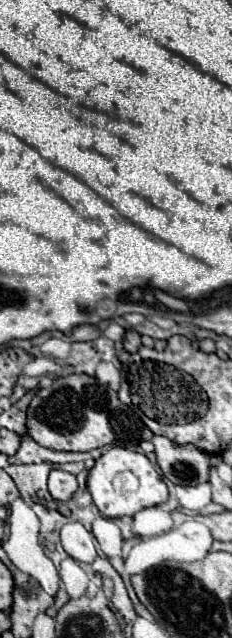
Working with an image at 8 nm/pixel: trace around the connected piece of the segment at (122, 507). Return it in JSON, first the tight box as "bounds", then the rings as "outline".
{"bounds":[87,446,169,518],"outline":[[[121,446],[109,448],[95,462],[95,466],[89,470],[89,476],[87,476],[87,490],[93,496],[93,504],[107,518],[133,516],[143,508],[159,506],[159,504],[167,502],[167,496],[169,496],[163,476],[153,468],[153,464],[147,460],[147,456],[125,450]]]}

